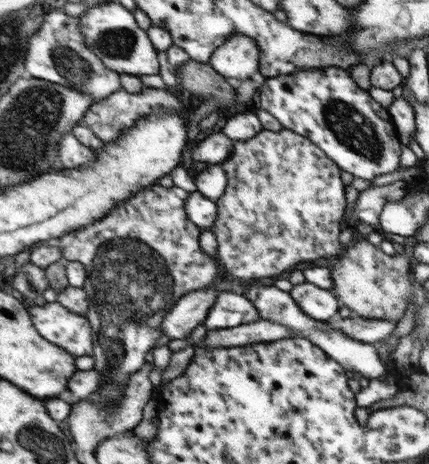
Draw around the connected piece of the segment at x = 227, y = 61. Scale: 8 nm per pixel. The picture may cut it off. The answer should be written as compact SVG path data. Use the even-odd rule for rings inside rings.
M235 33L215 49L210 64L232 82L260 77L262 49L253 37Z

